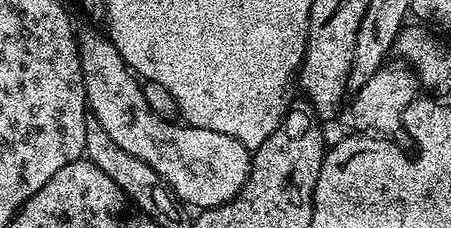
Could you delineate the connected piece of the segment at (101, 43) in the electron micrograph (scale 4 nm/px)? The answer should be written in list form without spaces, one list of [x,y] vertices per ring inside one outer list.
[[[80,30],[77,42],[87,106],[90,114],[101,121],[101,129],[105,129],[125,153],[133,153],[133,157],[145,161],[153,173],[161,176],[172,195],[188,208],[216,207],[240,195],[251,172],[249,148],[225,133],[189,127],[153,113],[149,101],[145,101],[143,83],[127,66],[110,38],[99,31]]]

